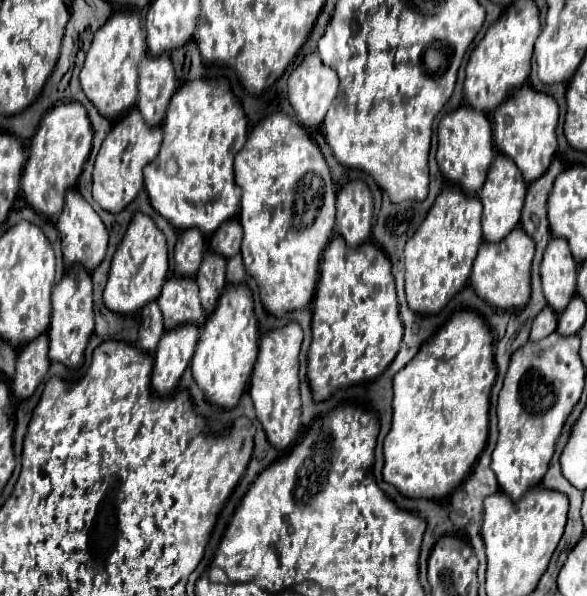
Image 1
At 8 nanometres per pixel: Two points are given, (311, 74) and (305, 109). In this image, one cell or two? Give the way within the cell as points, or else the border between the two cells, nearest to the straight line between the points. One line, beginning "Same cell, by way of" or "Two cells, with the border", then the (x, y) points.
Same cell, by way of (310, 111)

